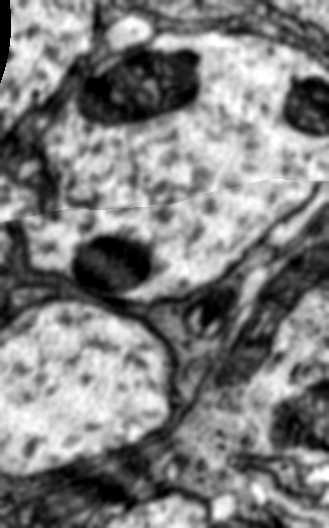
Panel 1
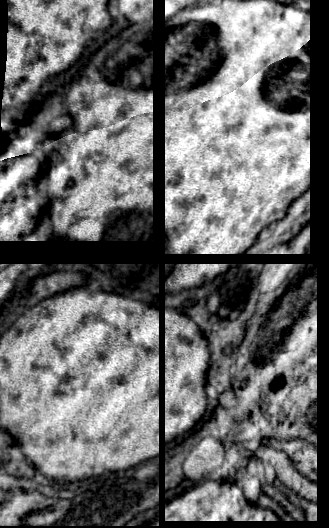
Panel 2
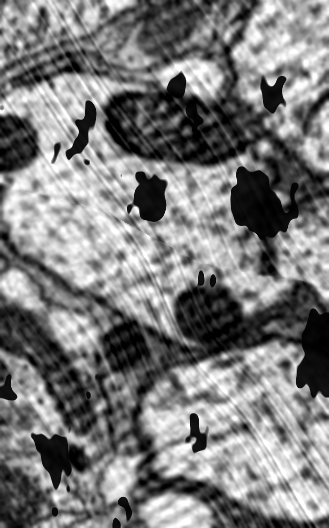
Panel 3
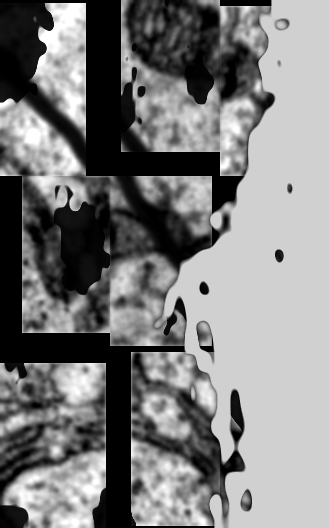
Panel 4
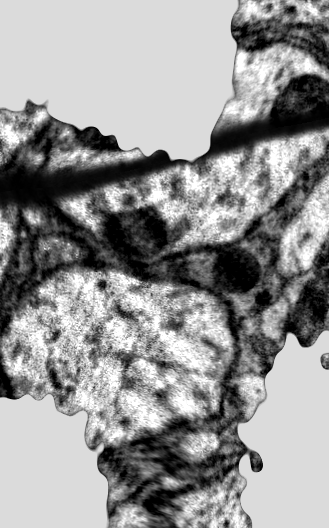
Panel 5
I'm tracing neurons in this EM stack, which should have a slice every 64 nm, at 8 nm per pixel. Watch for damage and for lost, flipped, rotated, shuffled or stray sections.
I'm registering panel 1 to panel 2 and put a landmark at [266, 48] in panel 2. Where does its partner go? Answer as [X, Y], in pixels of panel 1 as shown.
[254, 77]

